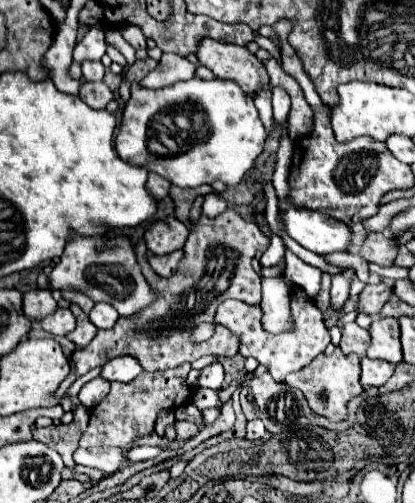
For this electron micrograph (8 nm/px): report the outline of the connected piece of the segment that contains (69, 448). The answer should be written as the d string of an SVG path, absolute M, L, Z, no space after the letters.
M79 404L75 408L75 418L71 424L51 424L45 428L35 428L33 438L43 440L51 448L55 448L61 454L65 466L75 468L73 453L78 448L79 439L88 426L89 413L83 404Z

